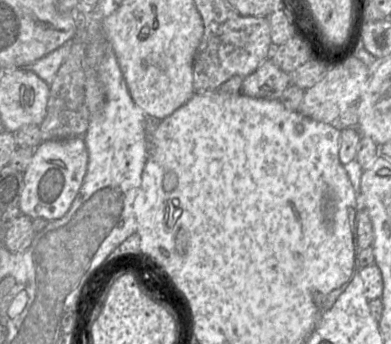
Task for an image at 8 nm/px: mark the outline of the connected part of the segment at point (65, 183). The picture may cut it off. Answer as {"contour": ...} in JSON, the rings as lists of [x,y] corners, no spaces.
{"contour":[[[83,137],[43,141],[35,148],[31,163],[23,174],[23,192],[19,202],[21,213],[47,221],[62,218],[80,191],[87,166],[88,151]]]}

